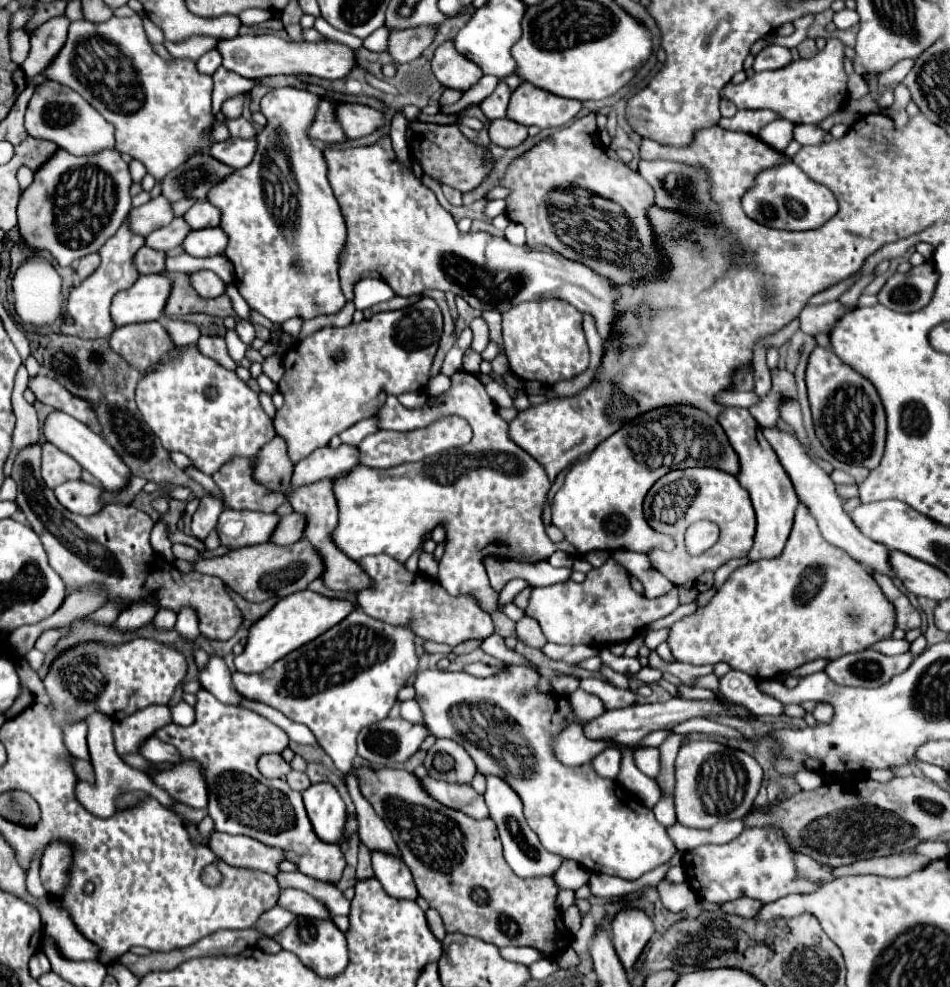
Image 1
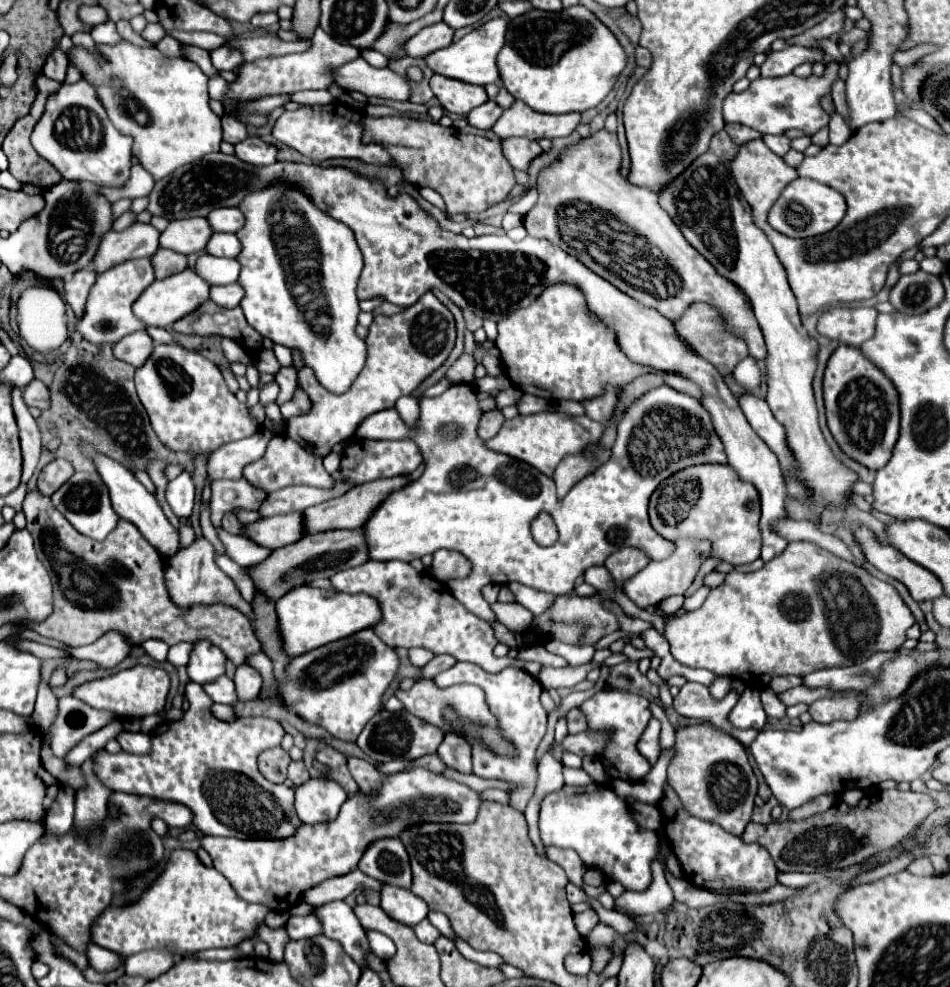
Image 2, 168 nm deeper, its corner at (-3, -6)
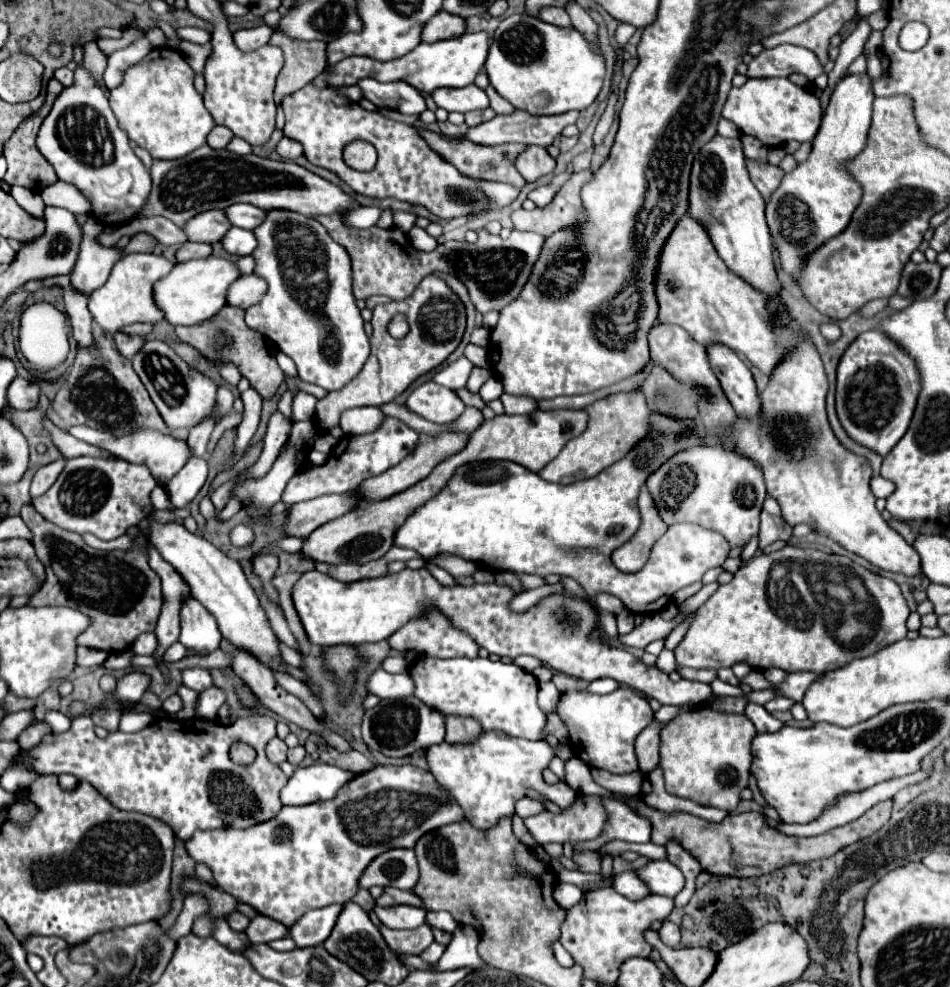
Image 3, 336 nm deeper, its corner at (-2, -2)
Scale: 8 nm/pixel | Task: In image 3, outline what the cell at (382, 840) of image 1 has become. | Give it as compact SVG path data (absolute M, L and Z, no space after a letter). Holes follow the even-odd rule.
M391 848L371 860L365 868L359 888L369 886L393 886L399 890L411 890L419 878L415 852L411 848Z

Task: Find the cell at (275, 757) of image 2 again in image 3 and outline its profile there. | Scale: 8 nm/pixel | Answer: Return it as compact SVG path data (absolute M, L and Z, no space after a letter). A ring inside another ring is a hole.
M273 738L273 740L267 744L265 752L267 752L267 758L271 760L271 764L275 764L275 766L281 766L281 764L287 760L287 746L285 746L285 742L279 740L279 738Z

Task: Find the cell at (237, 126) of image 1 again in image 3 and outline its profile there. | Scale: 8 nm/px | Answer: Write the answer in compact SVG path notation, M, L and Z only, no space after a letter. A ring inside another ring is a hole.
M215 126L213 130L211 130L211 134L207 136L207 144L211 146L211 148L225 148L229 142L231 142L231 138L233 138L235 134L231 132L231 130L227 130L227 128L223 128L223 126Z

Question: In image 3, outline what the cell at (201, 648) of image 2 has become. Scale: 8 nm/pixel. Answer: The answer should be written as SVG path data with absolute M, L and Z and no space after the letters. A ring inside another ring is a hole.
M187 598L183 602L179 642L197 656L207 656L219 648L221 632L217 622L195 598Z

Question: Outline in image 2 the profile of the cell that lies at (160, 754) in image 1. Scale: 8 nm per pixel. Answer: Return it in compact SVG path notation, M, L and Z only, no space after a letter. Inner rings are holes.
M118 732L116 742L132 754L144 754L150 752L150 736L142 732Z

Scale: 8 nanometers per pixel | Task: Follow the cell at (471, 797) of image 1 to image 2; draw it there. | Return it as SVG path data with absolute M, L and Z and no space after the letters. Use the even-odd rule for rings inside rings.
M414 766L414 768L406 768L402 772L384 776L382 788L372 792L372 794L364 794L364 792L358 790L354 796L350 796L342 804L340 814L334 820L324 822L324 824L302 824L286 840L282 840L282 838L274 838L274 840L240 840L240 838L204 836L200 840L200 844L212 856L214 868L222 876L226 876L226 880L232 884L232 888L236 890L236 894L242 900L254 902L254 904L264 904L274 912L286 912L294 904L300 902L300 898L306 890L318 886L320 882L328 880L328 878L336 878L336 876L344 876L344 874L352 872L358 866L362 854L366 852L366 848L372 842L376 842L380 838L396 838L404 830L408 830L410 826L424 824L424 822L470 824L472 820L476 820L478 808L480 808L480 796L478 796L478 792L468 788L466 784L444 778L442 774L434 774L426 768Z

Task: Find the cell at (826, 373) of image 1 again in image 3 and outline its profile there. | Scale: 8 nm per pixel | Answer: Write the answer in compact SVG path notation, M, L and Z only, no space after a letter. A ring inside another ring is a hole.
M879 330L859 334L843 352L837 366L835 408L843 430L857 444L887 456L905 434L919 394L915 362Z

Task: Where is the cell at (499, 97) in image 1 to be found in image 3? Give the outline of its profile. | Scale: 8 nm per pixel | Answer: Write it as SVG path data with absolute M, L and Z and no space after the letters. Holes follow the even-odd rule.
M485 108L485 110L473 110L473 112L467 112L467 114L465 114L465 124L467 124L467 126L477 126L477 124L481 124L481 122L491 120L493 116L495 116L493 108Z

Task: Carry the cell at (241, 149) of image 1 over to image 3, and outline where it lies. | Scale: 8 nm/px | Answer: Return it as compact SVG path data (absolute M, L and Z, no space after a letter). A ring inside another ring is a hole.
M283 136L281 142L275 146L275 152L277 152L281 158L285 158L285 160L295 160L297 156L303 154L303 146L301 146L299 142Z

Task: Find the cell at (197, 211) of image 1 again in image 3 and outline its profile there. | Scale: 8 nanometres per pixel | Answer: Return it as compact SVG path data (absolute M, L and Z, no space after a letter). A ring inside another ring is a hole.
M233 204L231 208L225 210L225 216L227 216L227 220L231 220L233 226L239 226L239 228L245 228L245 230L253 230L265 218L265 210L255 208L251 204Z

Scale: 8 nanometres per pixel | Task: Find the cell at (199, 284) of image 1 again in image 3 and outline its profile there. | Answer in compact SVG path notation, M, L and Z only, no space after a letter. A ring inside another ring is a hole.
M251 274L251 276L239 276L235 284L227 290L227 304L229 306L239 306L239 308L249 308L251 304L257 304L263 292L267 290L267 284Z

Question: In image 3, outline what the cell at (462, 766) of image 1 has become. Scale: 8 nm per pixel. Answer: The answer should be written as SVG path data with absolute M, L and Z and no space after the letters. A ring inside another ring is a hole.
M447 718L445 740L451 744L467 744L479 736L481 726L473 718Z

